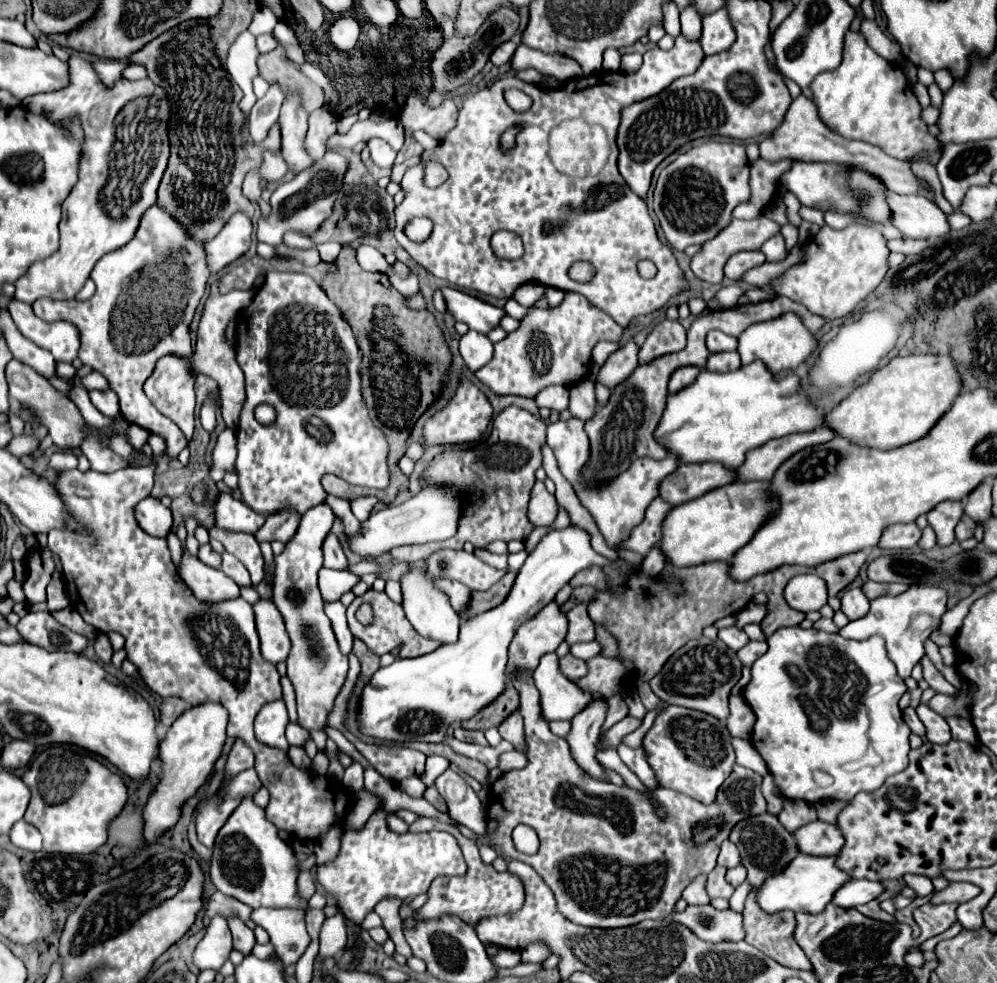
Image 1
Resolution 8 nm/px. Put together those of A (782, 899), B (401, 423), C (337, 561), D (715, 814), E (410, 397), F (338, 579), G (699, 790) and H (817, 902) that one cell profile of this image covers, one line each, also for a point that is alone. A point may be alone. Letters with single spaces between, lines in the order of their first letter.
A H
B E
C
D
F
G

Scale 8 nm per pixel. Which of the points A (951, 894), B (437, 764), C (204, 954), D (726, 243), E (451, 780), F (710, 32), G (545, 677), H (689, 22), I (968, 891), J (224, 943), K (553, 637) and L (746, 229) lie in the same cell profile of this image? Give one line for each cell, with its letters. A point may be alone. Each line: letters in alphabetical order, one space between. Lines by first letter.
A I
B
C J
D L
E
F
G
H
K

